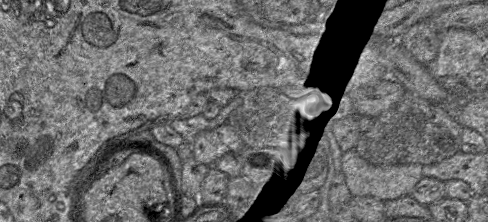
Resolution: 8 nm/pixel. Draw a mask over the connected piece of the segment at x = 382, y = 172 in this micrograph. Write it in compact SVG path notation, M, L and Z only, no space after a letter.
M351 149L345 151L342 157L342 172L345 176L346 185L352 196L374 197L382 201L397 199L410 195L410 192L420 181L423 165L418 163L399 164L392 166L377 166L363 159Z

